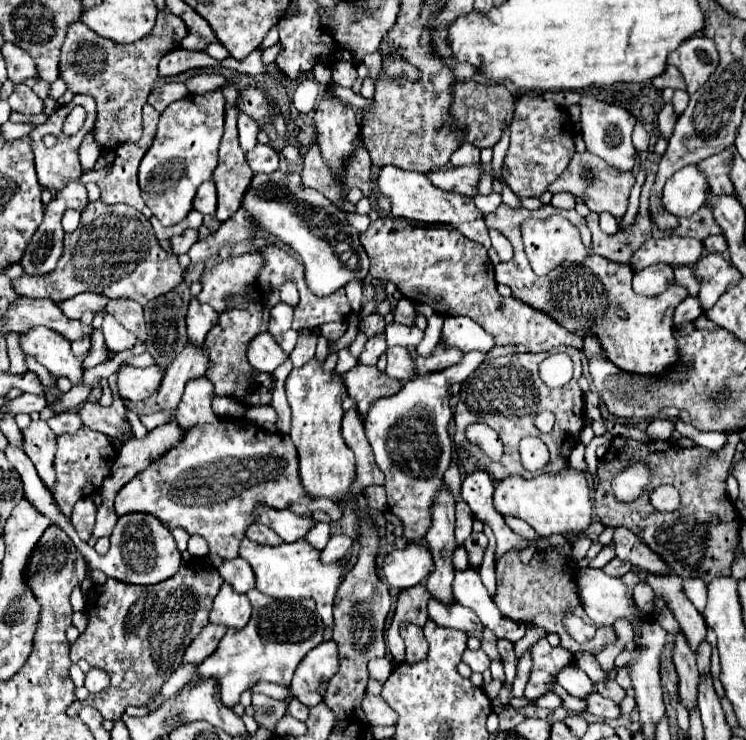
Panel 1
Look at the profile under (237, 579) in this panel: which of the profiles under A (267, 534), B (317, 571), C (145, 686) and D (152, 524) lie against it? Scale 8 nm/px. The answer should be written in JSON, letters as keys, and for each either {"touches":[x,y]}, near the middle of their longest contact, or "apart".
{"A":"apart","B":{"touches":[252,569]},"C":{"touches":[219,574]},"D":"apart"}

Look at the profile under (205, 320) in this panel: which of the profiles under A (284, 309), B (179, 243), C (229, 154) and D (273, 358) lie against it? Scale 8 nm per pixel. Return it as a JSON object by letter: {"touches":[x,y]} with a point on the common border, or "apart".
{"A":"apart","B":"apart","C":"apart","D":"apart"}

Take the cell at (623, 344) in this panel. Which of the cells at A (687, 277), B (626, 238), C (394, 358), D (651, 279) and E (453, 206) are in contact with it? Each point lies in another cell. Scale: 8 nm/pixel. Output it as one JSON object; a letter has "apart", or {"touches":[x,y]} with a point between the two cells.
{"A":{"touches":[683,286]},"B":{"touches":[610,259]},"C":"apart","D":{"touches":[646,295]},"E":{"touches":[484,223]}}

